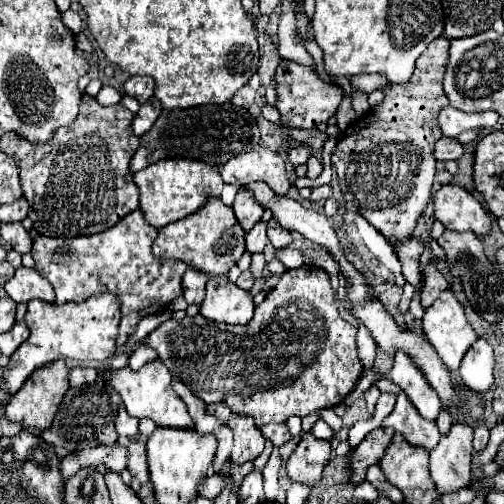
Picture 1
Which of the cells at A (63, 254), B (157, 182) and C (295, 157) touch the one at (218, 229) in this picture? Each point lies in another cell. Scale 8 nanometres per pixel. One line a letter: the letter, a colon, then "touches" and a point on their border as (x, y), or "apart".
A: touches (164, 258)
B: touches (190, 214)
C: apart

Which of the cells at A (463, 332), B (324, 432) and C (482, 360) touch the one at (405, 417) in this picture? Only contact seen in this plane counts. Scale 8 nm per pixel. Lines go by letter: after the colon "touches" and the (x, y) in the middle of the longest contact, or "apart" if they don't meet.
A: apart
B: apart
C: apart

